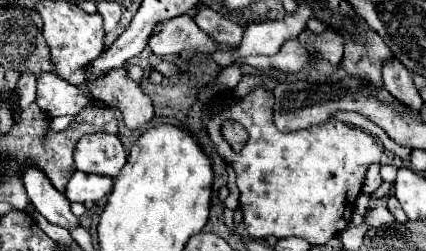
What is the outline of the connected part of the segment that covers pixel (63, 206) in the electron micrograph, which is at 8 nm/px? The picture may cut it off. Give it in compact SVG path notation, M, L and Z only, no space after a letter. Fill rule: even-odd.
M25 167L23 171L23 185L27 189L27 195L31 203L37 207L37 211L53 225L59 225L67 231L73 231L81 225L79 217L71 213L71 203L65 199L63 193L59 193L49 179L35 167Z

